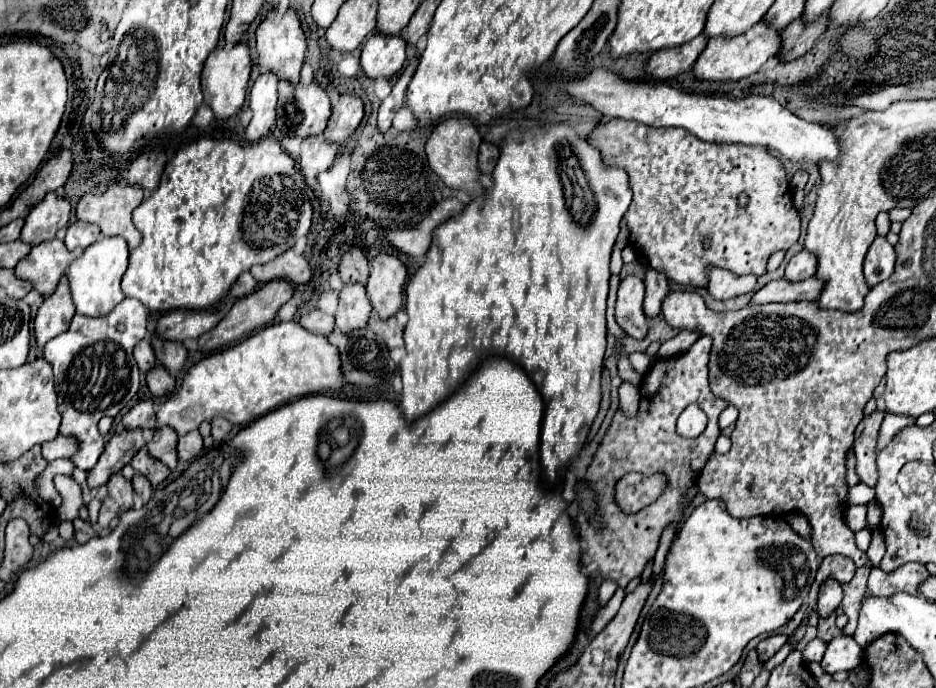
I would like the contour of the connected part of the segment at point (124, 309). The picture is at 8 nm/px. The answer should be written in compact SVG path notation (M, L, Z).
M126 297L108 315L86 317L76 313L70 329L44 345L44 359L54 367L58 409L62 413L60 435L76 439L78 451L70 461L78 469L90 471L104 449L98 421L104 415L118 415L140 387L140 371L134 363L132 349L148 333L146 319L144 305Z

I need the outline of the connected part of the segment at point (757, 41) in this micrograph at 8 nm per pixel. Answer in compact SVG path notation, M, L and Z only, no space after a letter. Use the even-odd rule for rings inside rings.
M760 19L754 27L750 27L738 37L712 37L696 61L694 73L698 79L708 79L708 81L742 79L756 73L766 63L768 57L780 51L780 45L782 45L780 31L772 29L764 19Z

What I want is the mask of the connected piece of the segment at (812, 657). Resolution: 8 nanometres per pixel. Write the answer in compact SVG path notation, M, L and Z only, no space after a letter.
M812 639L812 641L806 645L806 649L802 651L802 655L804 655L804 659L808 659L810 662L820 663L824 655L824 649L826 649L826 643L824 643L824 641Z

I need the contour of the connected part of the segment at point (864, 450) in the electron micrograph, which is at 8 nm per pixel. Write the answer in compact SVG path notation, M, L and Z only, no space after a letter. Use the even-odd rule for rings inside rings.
M874 411L872 415L864 417L856 429L854 435L854 453L858 459L856 471L860 475L860 481L876 487L878 483L878 467L876 467L876 443L878 443L878 433L882 425L884 413Z

